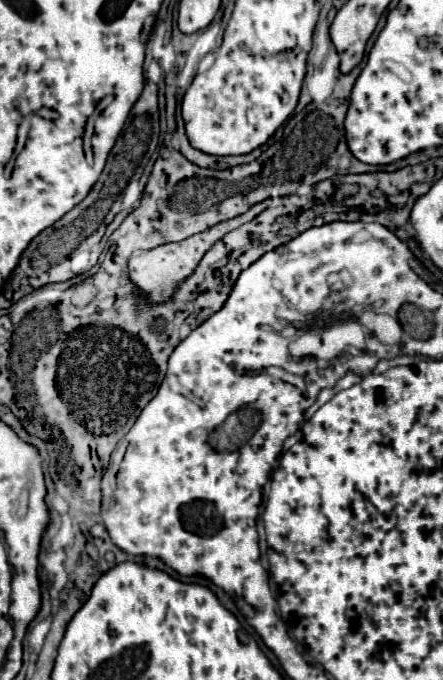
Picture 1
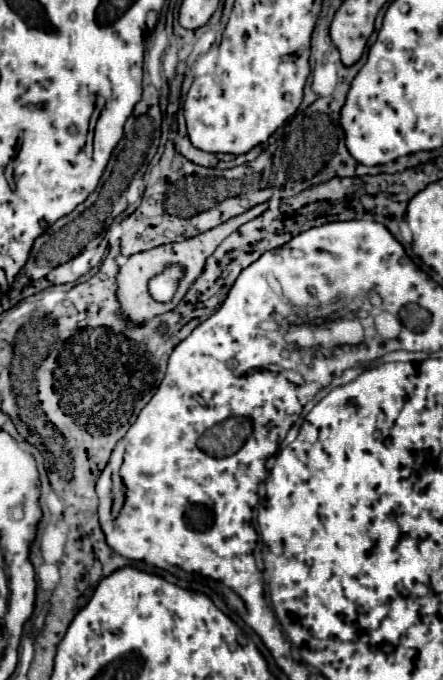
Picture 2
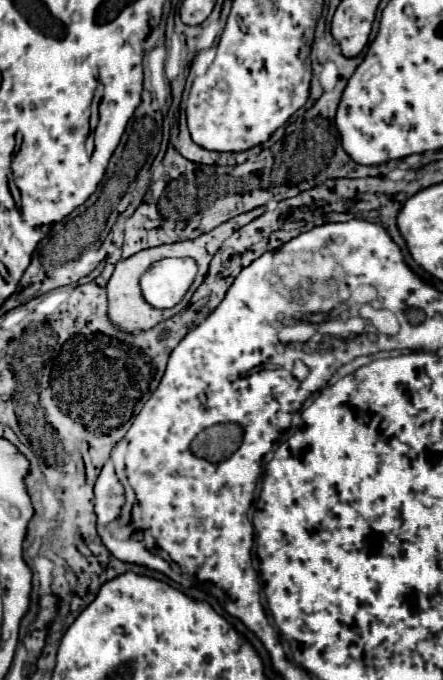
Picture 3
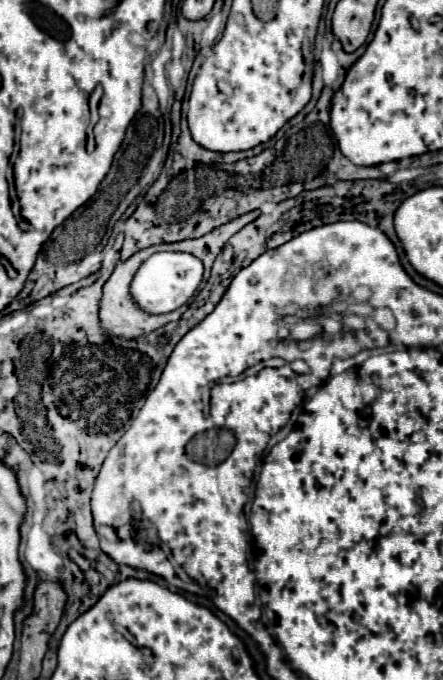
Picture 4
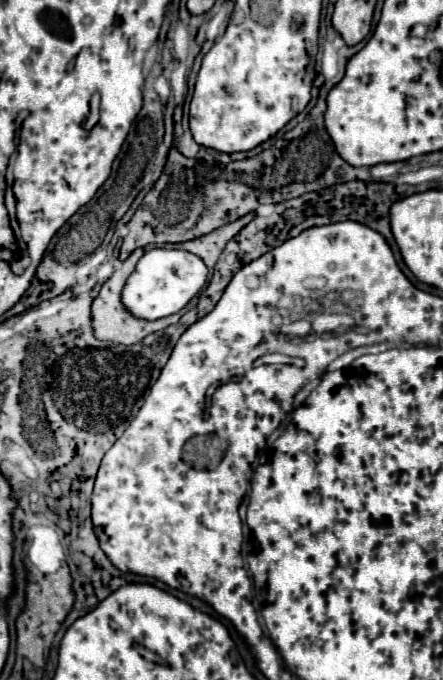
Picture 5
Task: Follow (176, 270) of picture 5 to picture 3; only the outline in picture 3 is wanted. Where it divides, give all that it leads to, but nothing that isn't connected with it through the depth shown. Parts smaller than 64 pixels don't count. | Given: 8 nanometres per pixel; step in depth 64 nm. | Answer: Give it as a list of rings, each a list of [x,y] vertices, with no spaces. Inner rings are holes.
[[[164,258],[142,276],[144,298],[156,308],[172,308],[180,302],[196,276],[196,262],[190,258]]]

